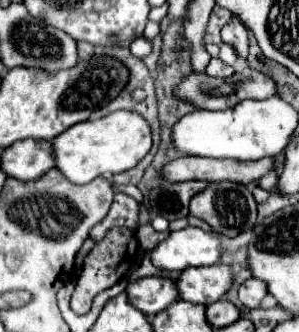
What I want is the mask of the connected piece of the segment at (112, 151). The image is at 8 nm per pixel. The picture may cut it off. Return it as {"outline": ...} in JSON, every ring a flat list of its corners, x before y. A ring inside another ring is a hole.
{"outline":[[113,111,101,119,89,119,73,125,53,139,55,169,73,185,85,185,105,173,121,173,135,167,151,149,149,123,133,111]]}

